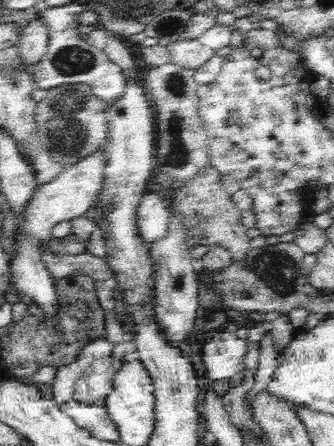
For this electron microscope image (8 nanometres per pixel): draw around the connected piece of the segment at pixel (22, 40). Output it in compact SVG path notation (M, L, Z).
M36 18L20 32L18 49L27 66L32 66L47 52L49 29L45 21Z

